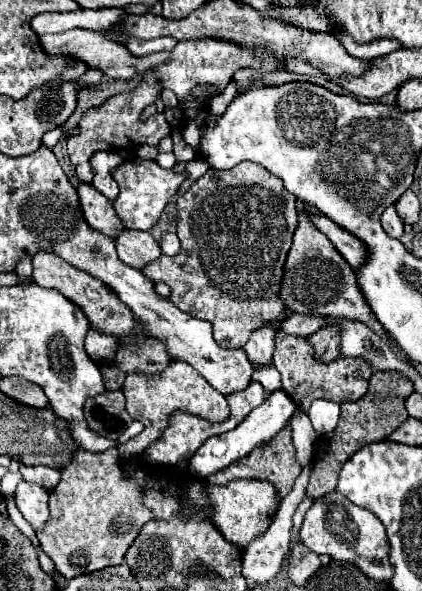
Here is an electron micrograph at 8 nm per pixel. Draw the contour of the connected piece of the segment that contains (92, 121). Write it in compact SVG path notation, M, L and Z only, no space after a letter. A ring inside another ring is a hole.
M149 74L149 76L141 78L141 84L135 90L111 96L101 106L89 108L87 112L83 112L83 118L77 124L79 134L73 134L73 136L67 138L69 158L71 158L71 164L75 166L75 172L77 172L77 176L79 176L81 182L91 184L91 164L89 164L89 158L95 152L99 152L99 150L121 152L121 150L133 150L135 146L143 146L143 144L157 146L159 140L165 138L171 132L171 126L167 124L163 112L157 112L155 116L151 116L147 120L141 120L141 114L143 114L145 106L151 104L151 102L155 102L157 92L161 92L161 86Z

